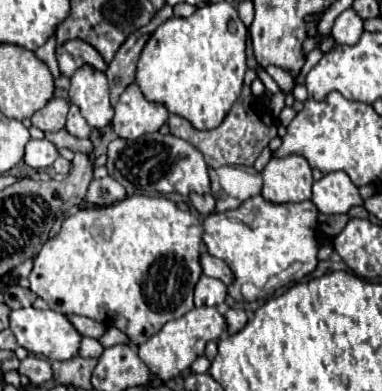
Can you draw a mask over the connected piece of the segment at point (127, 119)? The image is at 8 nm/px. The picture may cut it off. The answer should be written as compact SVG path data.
M136 83L126 87L126 91L120 95L120 101L114 105L114 111L116 111L116 115L114 115L112 127L114 127L116 135L122 139L138 139L144 133L154 133L168 121L168 115L170 115L162 103L148 101Z

